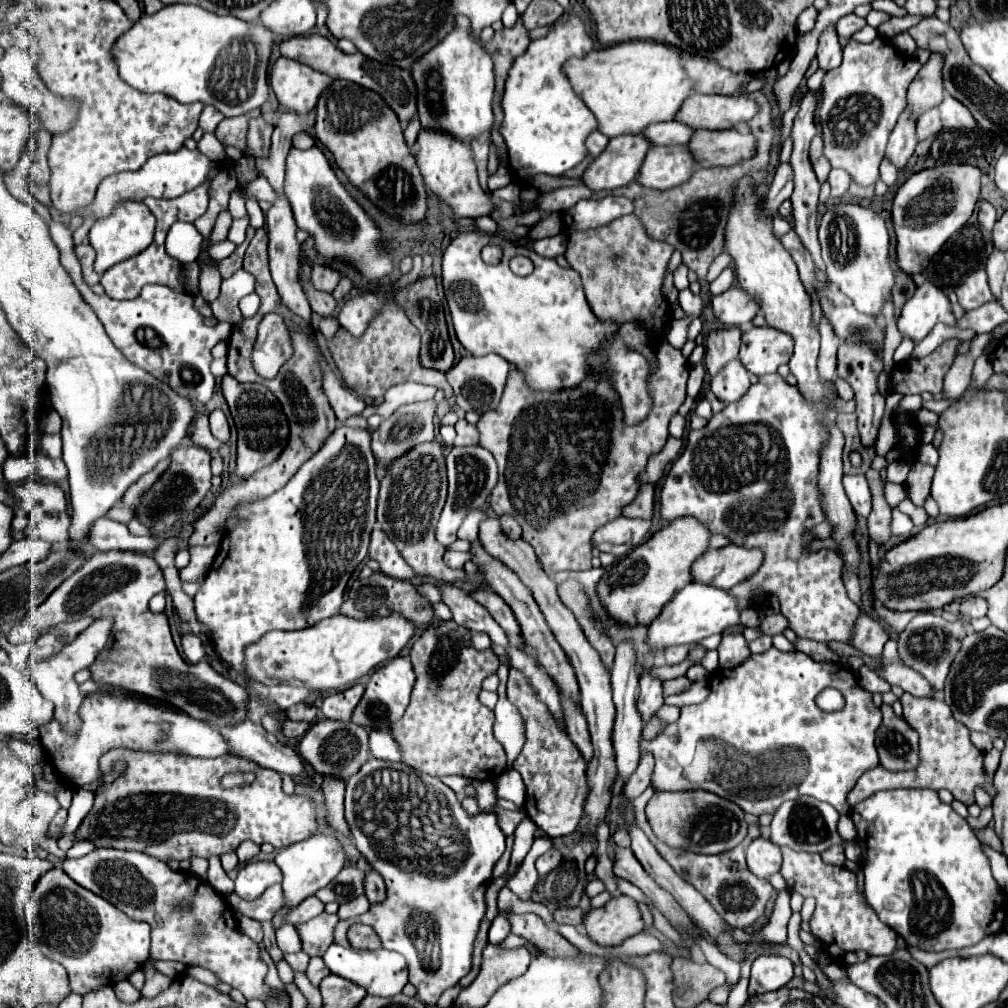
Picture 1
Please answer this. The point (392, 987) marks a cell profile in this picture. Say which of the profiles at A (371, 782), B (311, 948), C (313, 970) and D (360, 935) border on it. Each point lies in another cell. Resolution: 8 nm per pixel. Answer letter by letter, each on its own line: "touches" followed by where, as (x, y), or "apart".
A: touches (402, 956)
B: touches (327, 948)
C: touches (325, 964)
D: touches (364, 948)

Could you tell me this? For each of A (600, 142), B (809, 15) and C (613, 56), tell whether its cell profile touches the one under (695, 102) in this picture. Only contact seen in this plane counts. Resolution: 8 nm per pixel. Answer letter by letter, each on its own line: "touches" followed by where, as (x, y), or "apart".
A: apart
B: apart
C: touches (683, 102)

